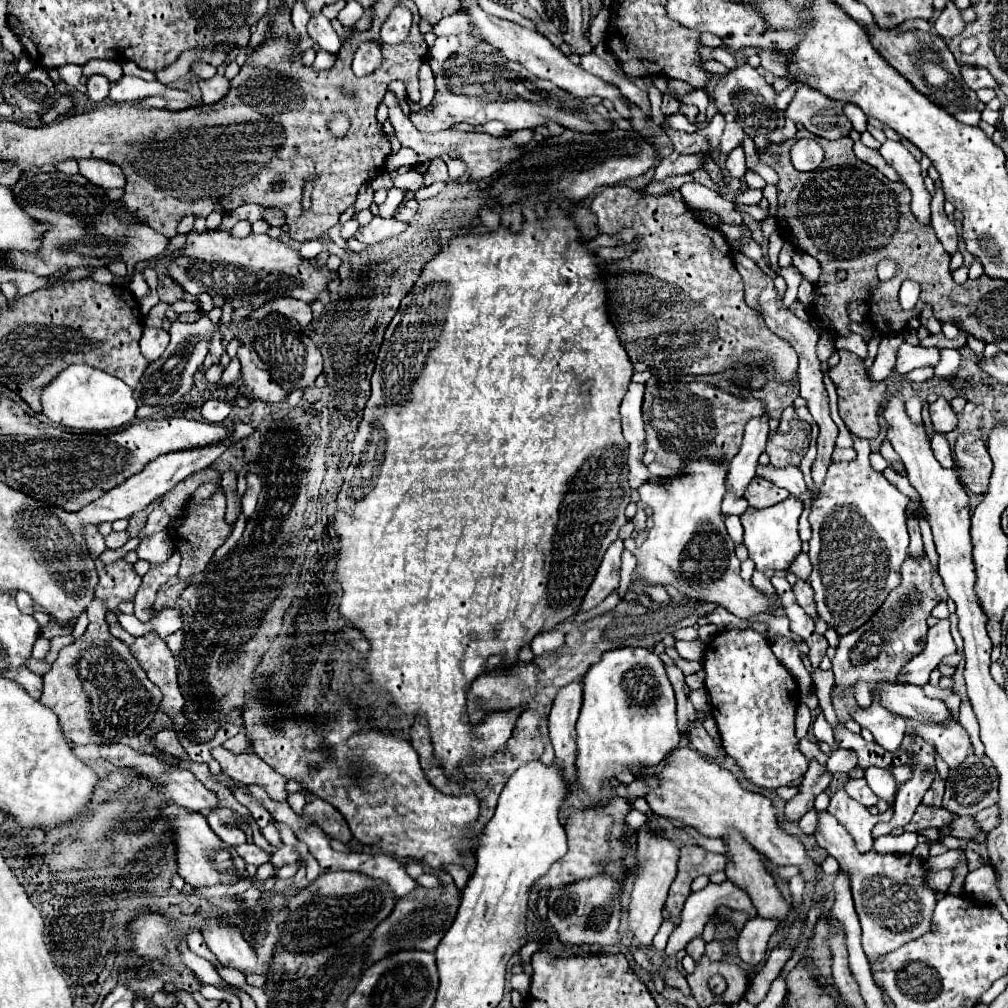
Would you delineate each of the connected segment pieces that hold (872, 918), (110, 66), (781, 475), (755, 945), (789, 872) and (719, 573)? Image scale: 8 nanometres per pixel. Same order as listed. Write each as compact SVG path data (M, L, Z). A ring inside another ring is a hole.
M825 810L817 812L817 828L815 840L827 854L839 860L839 866L849 872L855 908L863 928L863 950L869 960L875 960L895 948L921 938L925 930L931 928L931 918L935 910L935 890L925 884L927 866L925 860L913 854L879 854L871 850L867 854L859 854L847 830Z
M93 60L93 62L87 62L83 66L83 74L87 78L95 76L95 74L101 74L107 76L111 82L117 82L123 76L123 68L121 68L119 62L113 60Z
M771 464L757 466L757 476L773 482L779 488L785 488L791 496L799 496L807 492L803 472L797 466L785 466L785 468L775 468Z
M759 916L751 918L745 924L745 928L741 930L739 940L737 940L737 950L745 964L755 968L763 960L763 948L767 948L769 936L775 932L777 926L779 926L779 922L771 922L771 920L759 918Z
M766 859L764 860L764 865L771 875L778 876L783 879L790 879L799 873L799 869L796 866L773 867L769 865L769 862Z
M707 458L695 460L693 466L687 470L679 470L671 480L667 482L647 482L639 488L641 502L649 508L651 518L651 530L645 538L627 538L623 544L631 554L637 558L637 576L643 578L649 584L659 586L675 586L681 588L681 594L699 598L703 602L713 602L725 606L731 614L737 618L749 620L755 614L769 614L779 600L769 600L763 592L759 592L751 582L743 580L739 574L739 558L735 556L735 546L727 534L725 518L721 512L721 500L725 496L725 476L727 476L727 462L711 462Z

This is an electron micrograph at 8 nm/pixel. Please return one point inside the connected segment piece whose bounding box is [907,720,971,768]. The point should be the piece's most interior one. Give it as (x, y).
(952, 742)

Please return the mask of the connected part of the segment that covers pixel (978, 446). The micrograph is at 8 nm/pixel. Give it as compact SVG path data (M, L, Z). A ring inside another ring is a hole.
M963 432L957 438L955 456L961 482L973 494L985 494L991 476L991 456L987 454L985 442L969 432Z

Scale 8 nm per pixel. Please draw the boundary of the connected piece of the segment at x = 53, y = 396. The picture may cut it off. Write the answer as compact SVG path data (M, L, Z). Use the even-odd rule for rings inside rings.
M69 366L43 388L41 412L55 424L79 430L117 430L135 420L133 390L119 378L93 366Z

